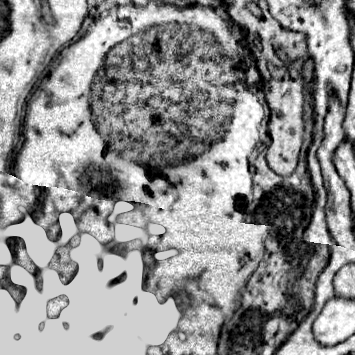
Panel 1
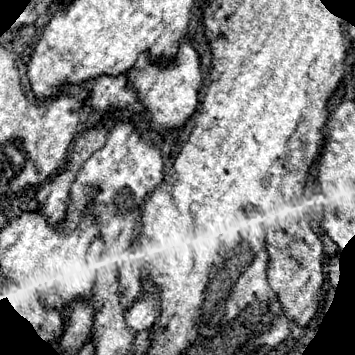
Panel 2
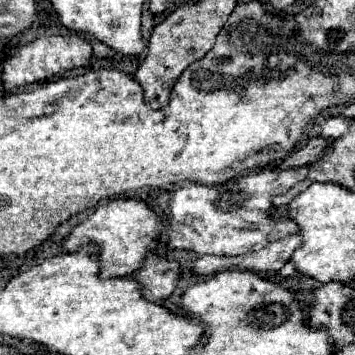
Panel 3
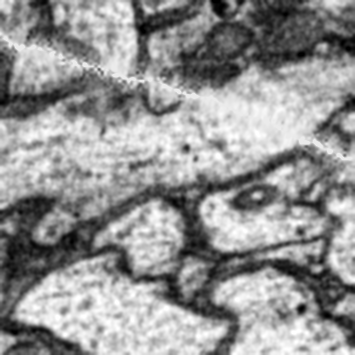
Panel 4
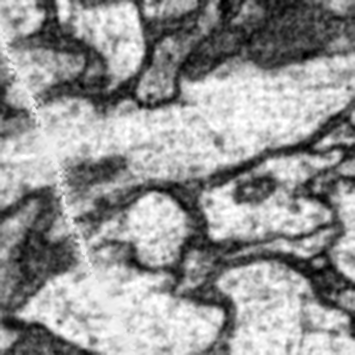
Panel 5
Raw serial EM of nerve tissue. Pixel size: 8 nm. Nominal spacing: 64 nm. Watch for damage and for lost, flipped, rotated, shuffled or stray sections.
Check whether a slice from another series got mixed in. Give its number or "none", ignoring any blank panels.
1

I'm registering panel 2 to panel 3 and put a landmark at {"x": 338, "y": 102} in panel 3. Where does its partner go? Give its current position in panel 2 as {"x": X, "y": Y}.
{"x": 148, "y": 348}

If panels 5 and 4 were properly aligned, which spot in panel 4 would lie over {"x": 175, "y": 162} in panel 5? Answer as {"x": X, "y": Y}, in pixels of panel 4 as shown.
{"x": 183, "y": 168}

